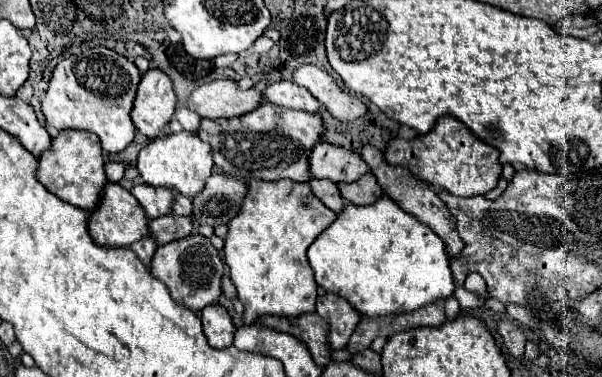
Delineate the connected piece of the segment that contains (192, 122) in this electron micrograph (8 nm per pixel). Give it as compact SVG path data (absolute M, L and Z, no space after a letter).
M176 108L176 114L174 114L174 118L184 126L184 130L188 130L188 132L196 132L198 130L198 126L200 126L200 116L194 112L194 110L190 110L190 108Z

